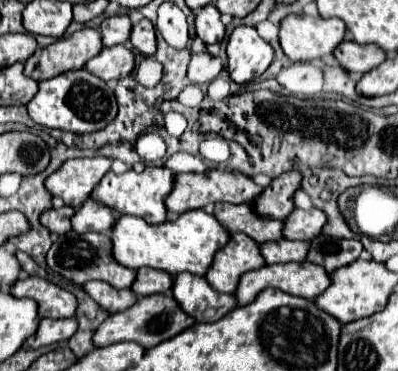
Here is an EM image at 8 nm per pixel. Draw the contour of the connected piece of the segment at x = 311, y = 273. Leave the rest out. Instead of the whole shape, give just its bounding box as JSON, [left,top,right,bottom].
[233,261,329,305]

